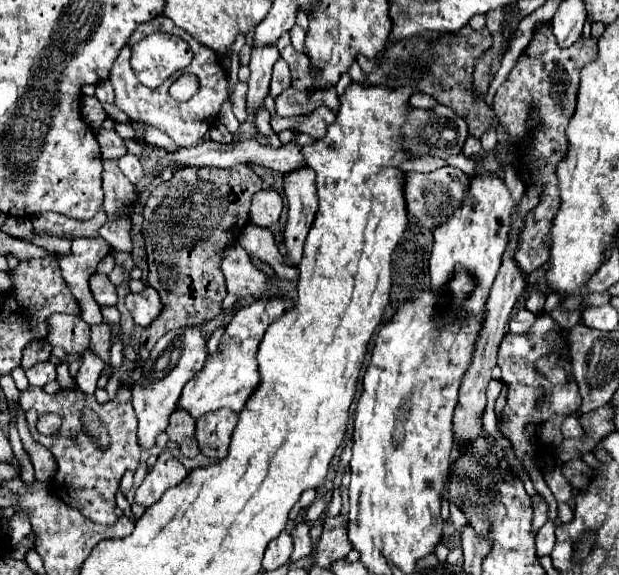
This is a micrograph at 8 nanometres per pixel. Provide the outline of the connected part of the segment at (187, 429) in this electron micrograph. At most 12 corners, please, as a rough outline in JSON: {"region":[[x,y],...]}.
{"region":[[184,409],[170,415],[166,435],[186,457],[196,457],[194,419]]}

